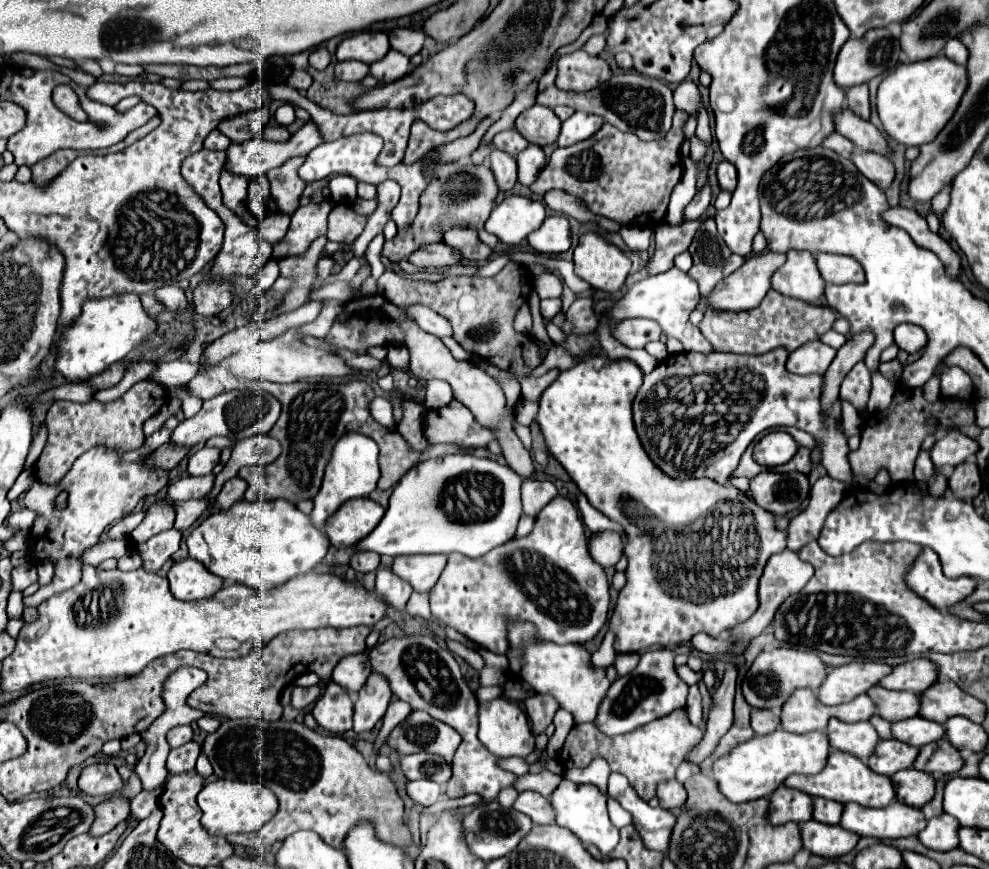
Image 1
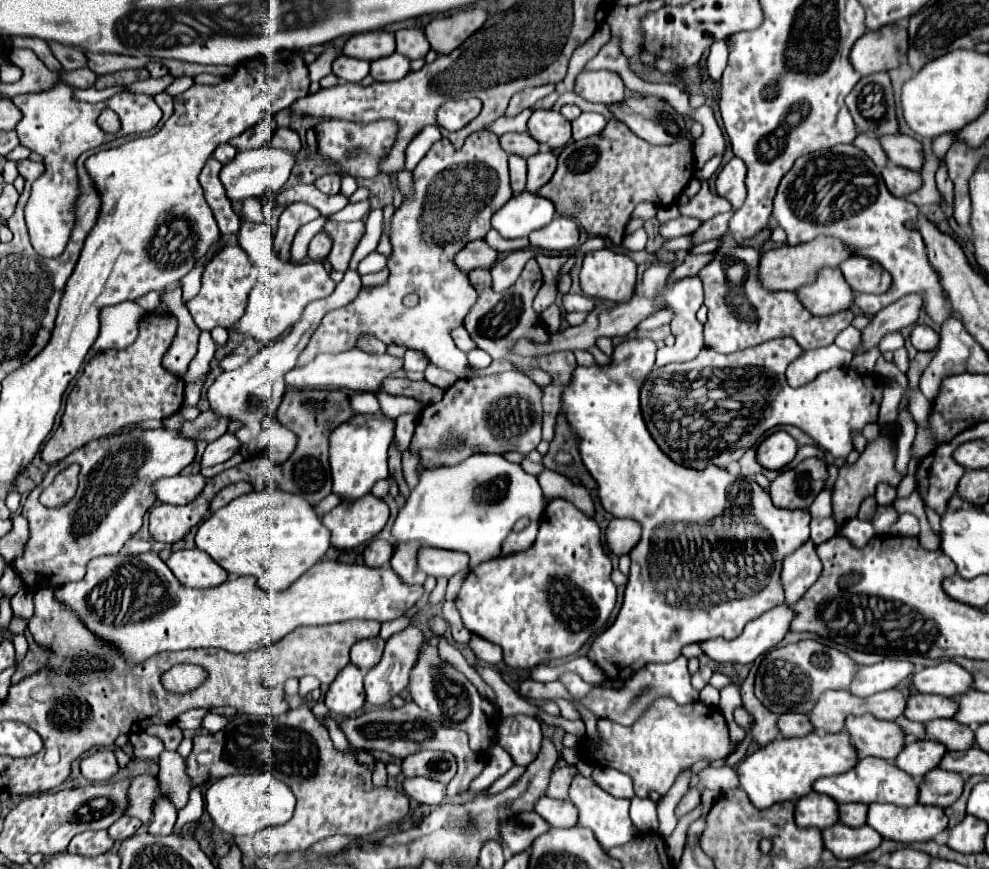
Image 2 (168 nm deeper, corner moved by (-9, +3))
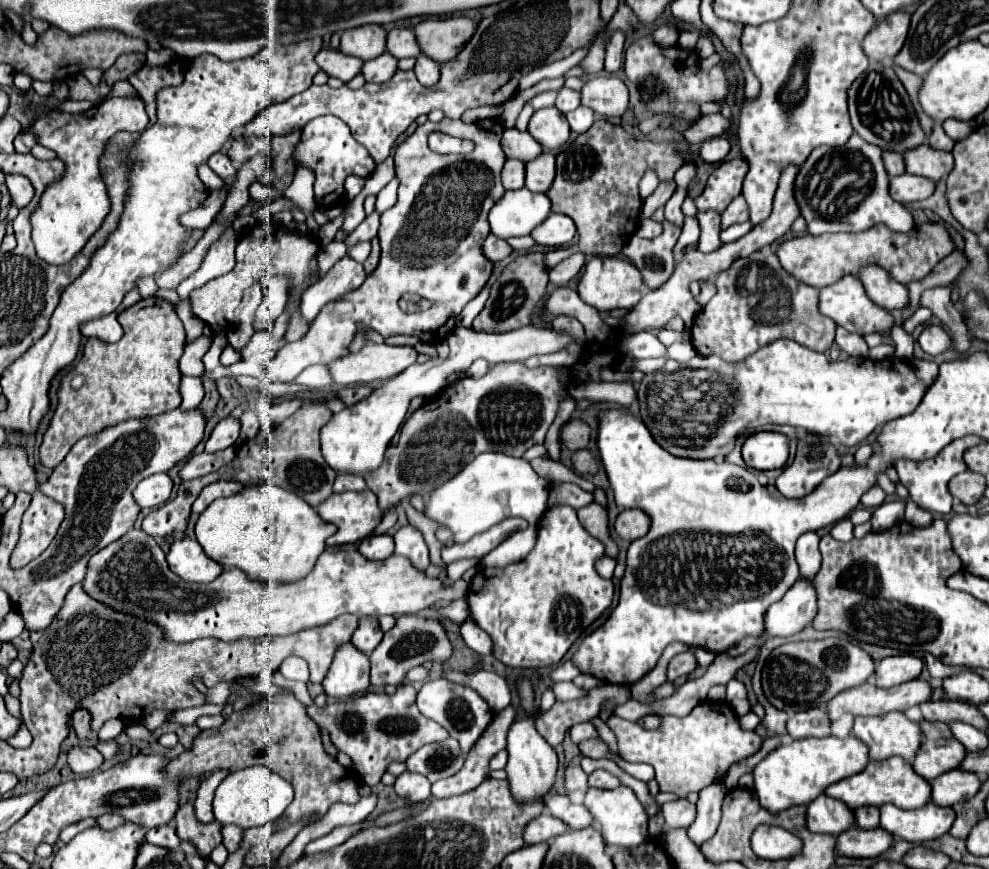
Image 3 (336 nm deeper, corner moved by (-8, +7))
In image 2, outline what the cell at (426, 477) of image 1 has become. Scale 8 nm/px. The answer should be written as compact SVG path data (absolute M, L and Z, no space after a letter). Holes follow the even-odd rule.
M475 453L457 465L425 469L405 505L399 509L391 535L397 543L421 541L425 547L469 553L471 565L479 565L501 553L501 545L519 517L529 515L537 519L543 509L543 493L535 475L525 473L519 463L509 463L501 455ZM497 477L499 503L493 503L485 499L485 493L489 481Z

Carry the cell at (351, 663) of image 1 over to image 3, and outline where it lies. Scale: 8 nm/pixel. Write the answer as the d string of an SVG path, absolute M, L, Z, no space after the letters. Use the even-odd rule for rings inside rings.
M362 617L358 623L358 629L352 635L352 643L366 655L376 649L376 645L382 641L382 629L378 625L376 617Z

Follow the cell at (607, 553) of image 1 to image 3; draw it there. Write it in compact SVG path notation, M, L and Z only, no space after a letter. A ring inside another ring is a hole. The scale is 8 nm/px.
M624 509L618 515L614 527L616 527L616 533L622 539L634 541L634 539L640 539L640 537L644 537L648 533L650 517L644 511L640 511L640 509Z

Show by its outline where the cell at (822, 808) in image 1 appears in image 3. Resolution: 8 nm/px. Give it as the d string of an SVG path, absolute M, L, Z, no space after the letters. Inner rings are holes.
M864 807L864 809L856 809L856 825L860 829L876 829L880 825L880 809L872 809L872 807Z

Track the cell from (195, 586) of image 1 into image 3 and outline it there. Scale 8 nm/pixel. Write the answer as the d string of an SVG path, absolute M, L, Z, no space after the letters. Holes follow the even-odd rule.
M188 537L176 539L170 545L166 559L170 569L190 583L210 583L222 573L222 565L216 565L216 561L200 549L200 543Z

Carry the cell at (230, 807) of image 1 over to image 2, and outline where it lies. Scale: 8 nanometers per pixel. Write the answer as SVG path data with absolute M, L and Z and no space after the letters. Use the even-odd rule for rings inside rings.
M271 773L221 777L209 785L205 793L205 803L213 823L233 837L255 835L265 827L283 825L293 817L295 809L295 797L291 789L285 783L277 781Z

